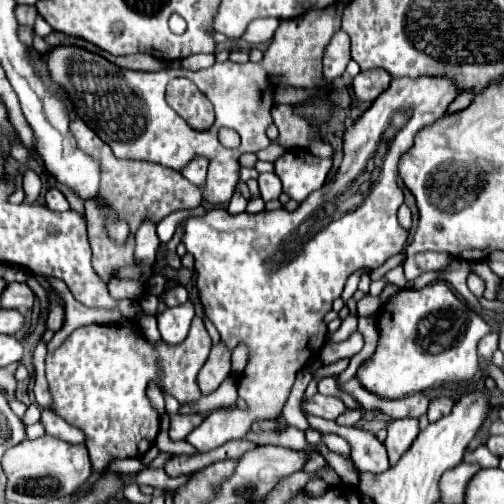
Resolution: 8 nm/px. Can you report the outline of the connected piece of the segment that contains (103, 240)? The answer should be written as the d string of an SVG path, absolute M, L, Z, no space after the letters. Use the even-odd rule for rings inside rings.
M86 202L86 218L88 218L88 238L94 252L92 258L94 270L98 272L100 278L108 282L114 270L134 262L132 258L134 246L116 246L104 234L104 226L100 226L100 210L96 210L96 206L88 206L88 202Z

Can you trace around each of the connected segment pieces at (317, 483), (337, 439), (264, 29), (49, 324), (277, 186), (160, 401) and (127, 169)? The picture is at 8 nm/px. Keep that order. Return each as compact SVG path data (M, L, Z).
M314 479L308 482L303 490L312 496L320 496L328 489L328 487L329 486L324 482L324 480Z
M324 434L324 444L326 444L332 452L336 452L336 454L340 454L340 456L344 456L344 458L350 458L350 454L352 454L350 444L348 444L342 436L336 436L336 434Z
M274 18L254 20L254 22L248 26L248 30L246 30L246 34L244 34L244 38L242 38L242 40L250 42L250 44L268 42L268 40L274 36L274 32L276 32L278 24L280 24L280 20L274 20Z
M56 298L54 306L50 308L50 314L48 314L48 320L46 320L46 328L58 332L62 328L62 322L64 322L64 304Z
M260 174L258 184L260 184L260 196L264 202L276 200L282 192L282 184L280 184L280 178L276 174Z
M150 382L150 386L147 388L147 396L150 398L150 402L156 406L157 412L162 415L165 413L165 402L162 392L154 382Z
M82 118L72 120L72 132L76 134L76 142L82 150L88 150L94 158L100 158L102 164L102 184L104 184L104 194L108 194L108 202L128 218L128 224L132 226L132 242L134 242L134 232L140 226L144 218L150 218L152 222L160 222L164 216L180 210L180 208L196 208L200 206L200 194L196 194L196 186L182 178L178 172L164 168L160 164L150 164L150 162L134 162L134 160L120 160L112 154L110 146L102 142L92 128Z

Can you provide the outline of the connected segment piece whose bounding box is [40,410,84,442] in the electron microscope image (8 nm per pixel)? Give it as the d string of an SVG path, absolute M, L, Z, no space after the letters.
M44 410L40 420L42 420L42 424L44 424L48 434L58 436L58 438L62 438L66 442L84 442L84 432L74 428L74 426L70 426L64 418L56 416L52 410Z

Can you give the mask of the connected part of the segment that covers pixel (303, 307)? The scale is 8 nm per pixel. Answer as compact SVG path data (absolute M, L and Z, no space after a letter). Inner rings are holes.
M418 78L416 82L392 80L388 90L344 132L344 156L332 182L310 194L298 210L288 212L278 208L258 214L230 214L226 208L210 208L202 216L188 216L178 224L182 228L182 244L188 250L182 266L192 270L196 260L198 296L204 304L206 318L216 326L224 344L236 348L236 344L244 342L250 348L250 362L238 380L238 396L244 398L246 410L210 412L186 438L200 452L210 452L230 440L244 438L256 420L276 418L290 396L298 370L310 358L318 356L324 346L328 328L322 318L342 294L348 276L360 268L374 270L402 250L408 234L396 220L396 210L404 202L404 194L398 188L398 162L412 148L416 134L436 122L454 98L456 90L444 78ZM312 208L318 210L316 216Z

